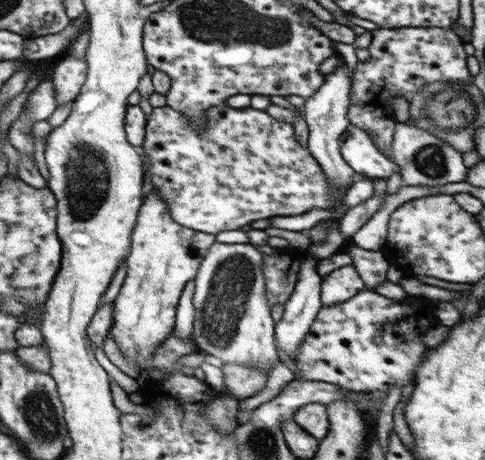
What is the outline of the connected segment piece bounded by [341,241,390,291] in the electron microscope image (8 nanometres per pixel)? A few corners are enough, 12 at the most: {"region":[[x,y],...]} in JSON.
{"region":[[348,241],[341,250],[352,256],[368,290],[387,280],[390,263],[382,250]]}

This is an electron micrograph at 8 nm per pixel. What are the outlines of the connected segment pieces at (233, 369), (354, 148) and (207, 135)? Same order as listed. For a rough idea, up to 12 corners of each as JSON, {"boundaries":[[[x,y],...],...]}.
{"boundaries":[[[238,364],[221,367],[221,396],[246,399],[266,386],[268,373]],[[352,124],[341,155],[356,173],[387,179],[397,164]],[[153,108],[140,147],[199,233],[331,208],[289,122]]]}

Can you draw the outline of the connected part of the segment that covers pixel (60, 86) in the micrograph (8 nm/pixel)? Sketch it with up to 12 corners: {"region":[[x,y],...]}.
{"region":[[62,55],[50,73],[57,106],[73,102],[87,61]]}

